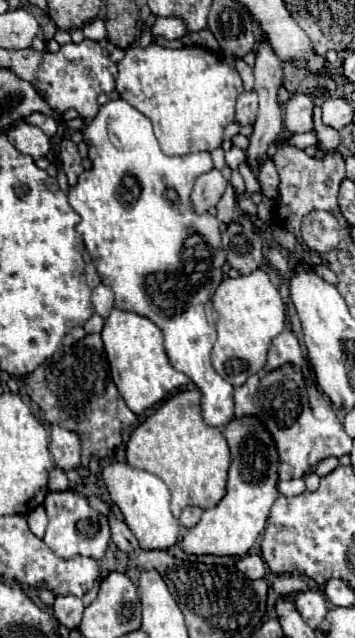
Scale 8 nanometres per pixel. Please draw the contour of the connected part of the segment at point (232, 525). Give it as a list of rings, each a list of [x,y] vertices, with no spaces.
[[[234,418],[224,428],[224,438],[232,452],[232,464],[228,472],[226,496],[214,506],[204,510],[200,522],[190,528],[180,548],[188,554],[204,556],[246,556],[256,538],[264,532],[266,520],[270,514],[270,506],[278,498],[276,482],[278,482],[278,454],[270,434],[264,430],[258,418]]]

